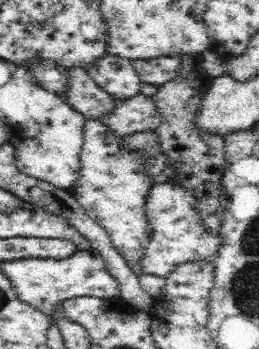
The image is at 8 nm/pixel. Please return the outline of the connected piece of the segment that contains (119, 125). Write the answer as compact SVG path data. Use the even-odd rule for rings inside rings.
M139 92L127 99L117 100L115 107L100 120L115 134L127 137L159 129L162 113L157 109L153 96Z

